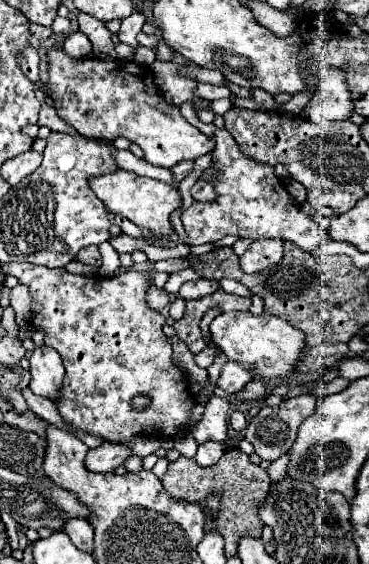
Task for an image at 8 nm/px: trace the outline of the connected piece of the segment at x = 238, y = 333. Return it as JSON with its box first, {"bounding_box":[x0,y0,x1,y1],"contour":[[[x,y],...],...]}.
{"bounding_box":[212,313,306,381],"contour":[[[222,313],[212,321],[212,339],[230,361],[240,363],[244,369],[268,381],[290,379],[296,373],[298,361],[306,353],[306,335],[280,317],[266,313]]]}

